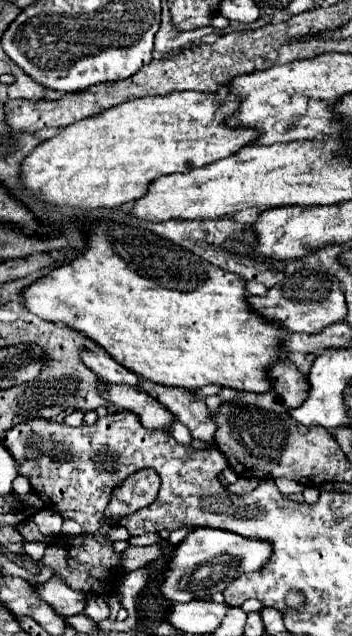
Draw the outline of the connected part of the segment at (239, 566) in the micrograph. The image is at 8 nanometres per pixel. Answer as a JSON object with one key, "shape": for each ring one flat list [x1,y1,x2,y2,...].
{"shape":[[194,528,190,534,176,546,174,556,168,560,162,570,160,594,172,602,190,602,210,598,216,592,222,592,234,578,242,572,260,570,272,556,272,546,262,540,248,540,234,532,214,530,214,528]]}

